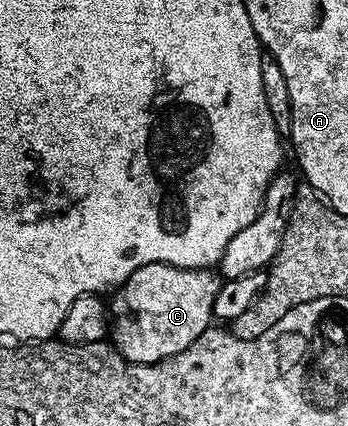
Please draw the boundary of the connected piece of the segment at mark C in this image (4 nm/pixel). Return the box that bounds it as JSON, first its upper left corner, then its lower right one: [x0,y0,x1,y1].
[109,262,223,366]

